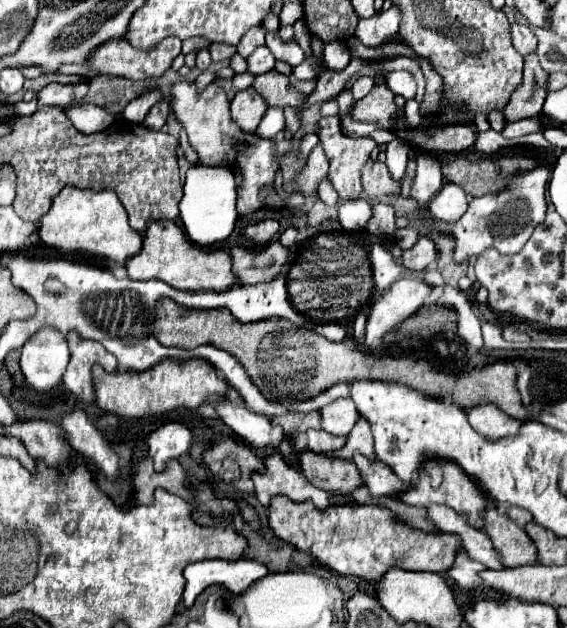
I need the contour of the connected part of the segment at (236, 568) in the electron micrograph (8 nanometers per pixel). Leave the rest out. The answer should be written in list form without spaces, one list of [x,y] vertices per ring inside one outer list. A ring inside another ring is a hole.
[[[240,558],[240,560],[200,560],[192,562],[184,568],[186,588],[182,594],[182,604],[190,608],[200,592],[204,592],[212,584],[222,584],[234,596],[242,594],[252,582],[264,578],[268,574],[266,564]]]

